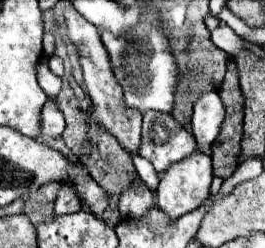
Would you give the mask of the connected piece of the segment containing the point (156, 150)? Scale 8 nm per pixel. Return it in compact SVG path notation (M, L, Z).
M147 111L143 115L139 155L145 157L157 173L163 173L171 163L183 161L193 151L193 135L179 125L173 115L157 111Z

